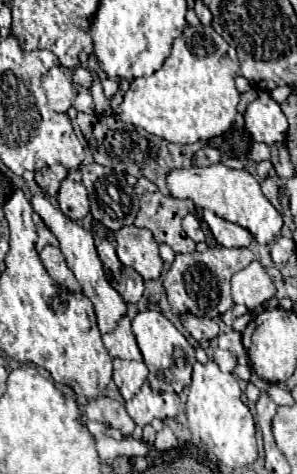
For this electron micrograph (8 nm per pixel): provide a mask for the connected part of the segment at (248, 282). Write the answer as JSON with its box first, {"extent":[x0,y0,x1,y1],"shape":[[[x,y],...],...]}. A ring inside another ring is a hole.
{"extent":[232,261,276,309],"shape":[[[252,261],[246,269],[238,271],[232,277],[232,299],[234,303],[242,303],[248,309],[262,305],[264,301],[276,295],[276,287],[260,261]]]}

